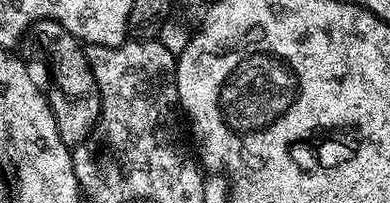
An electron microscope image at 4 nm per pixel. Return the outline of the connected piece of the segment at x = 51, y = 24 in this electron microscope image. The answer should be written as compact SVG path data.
M38 20L33 26L33 36L34 32L44 54L47 55L48 62L51 63L51 76L55 79L56 86L67 95L54 97L53 100L57 134L61 134L61 142L68 146L85 142L91 137L95 125L99 123L101 98L97 82L93 78L93 70L87 61L84 45L55 20Z

